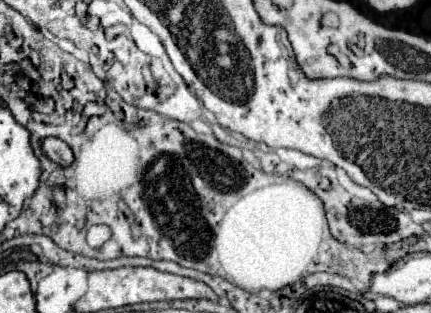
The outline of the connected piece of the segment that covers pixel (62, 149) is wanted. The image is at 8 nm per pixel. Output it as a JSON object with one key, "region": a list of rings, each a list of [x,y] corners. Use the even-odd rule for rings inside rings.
{"region":[[[44,138],[42,140],[42,150],[52,162],[56,162],[62,168],[66,168],[74,162],[74,154],[72,154],[70,146],[66,142],[58,140],[58,138]]]}

